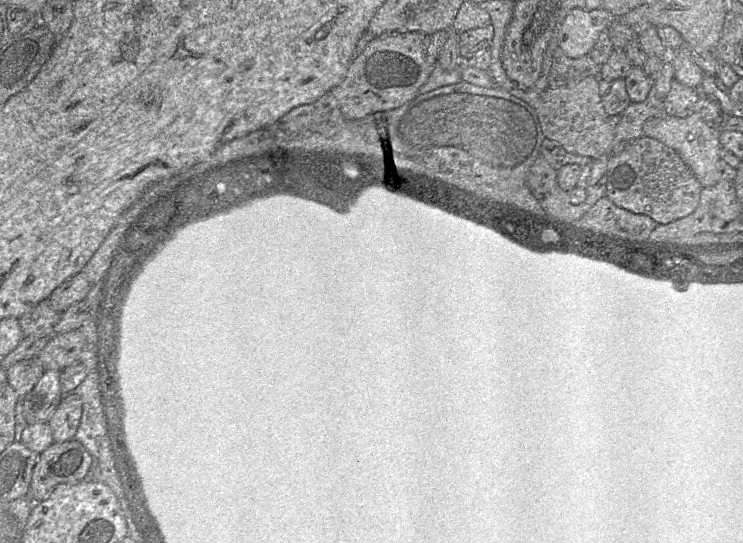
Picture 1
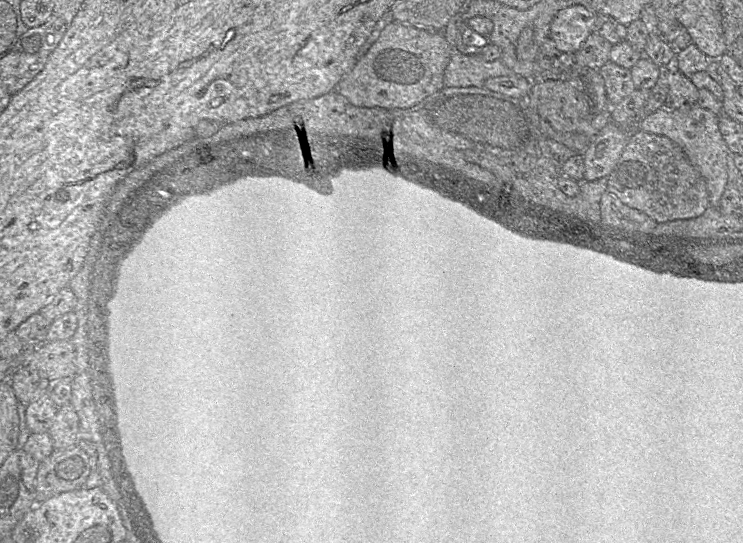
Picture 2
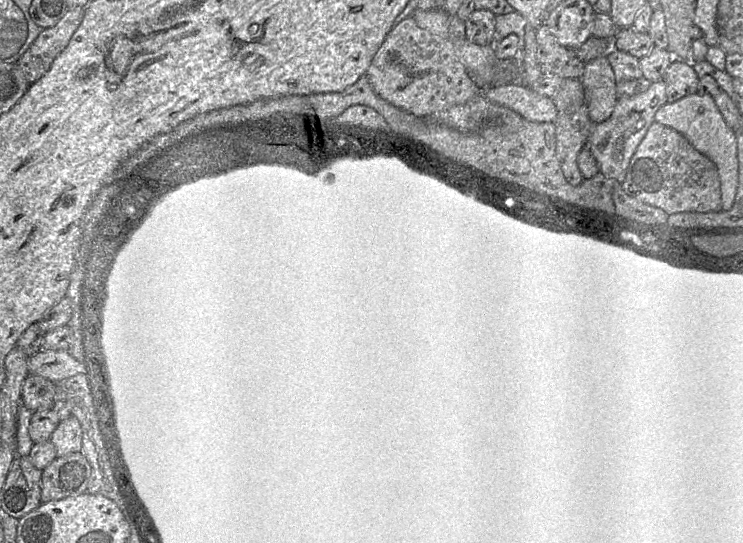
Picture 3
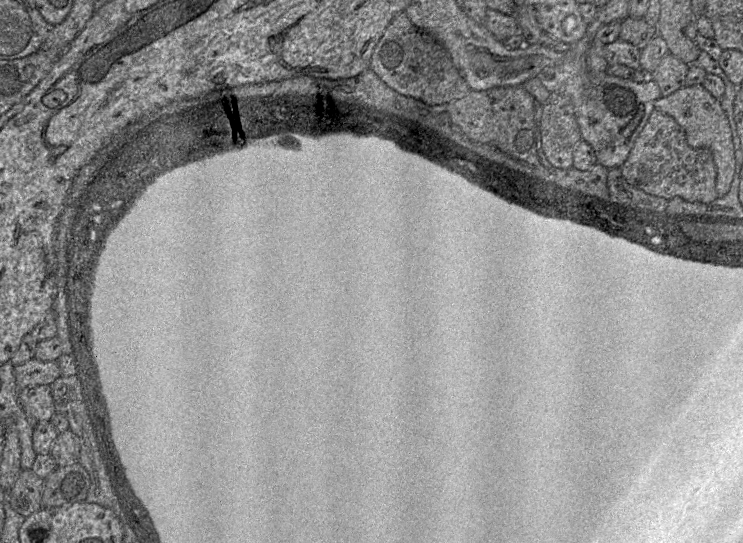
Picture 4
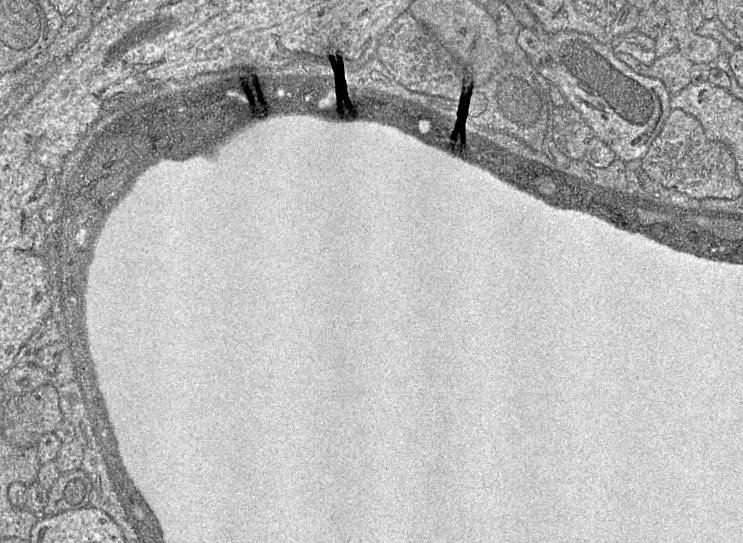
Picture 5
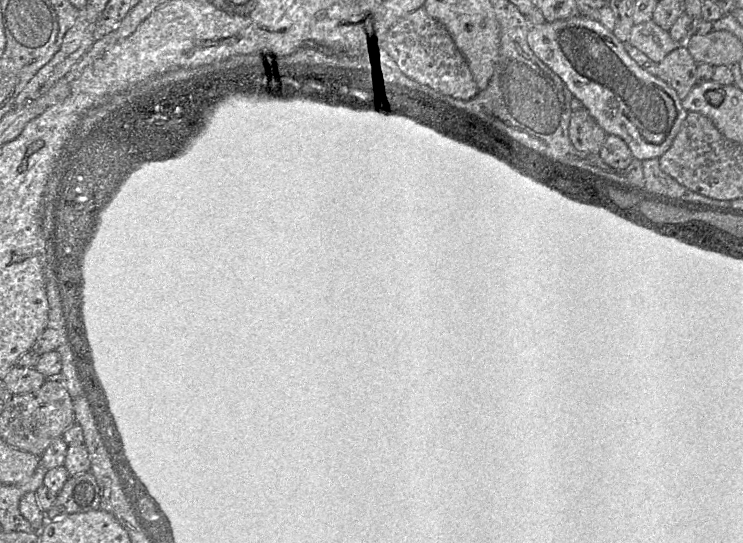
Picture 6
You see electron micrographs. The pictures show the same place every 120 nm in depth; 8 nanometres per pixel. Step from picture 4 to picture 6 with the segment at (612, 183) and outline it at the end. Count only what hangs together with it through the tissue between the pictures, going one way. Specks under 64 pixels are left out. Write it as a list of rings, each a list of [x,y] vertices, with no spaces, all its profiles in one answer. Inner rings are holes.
[[[651,158],[641,161],[645,179],[645,188],[647,190],[686,200],[720,206],[720,203],[717,201],[721,200],[695,192],[683,186],[670,175],[665,173],[660,167],[658,158]]]

